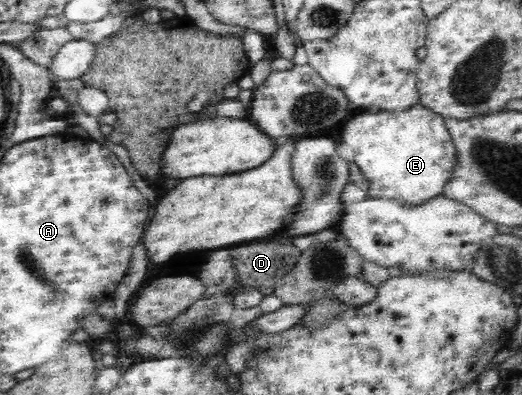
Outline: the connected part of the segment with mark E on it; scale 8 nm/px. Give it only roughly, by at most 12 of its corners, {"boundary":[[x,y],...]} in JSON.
{"boundary":[[422,104],[352,114],[341,142],[374,199],[443,194],[457,150]]}

